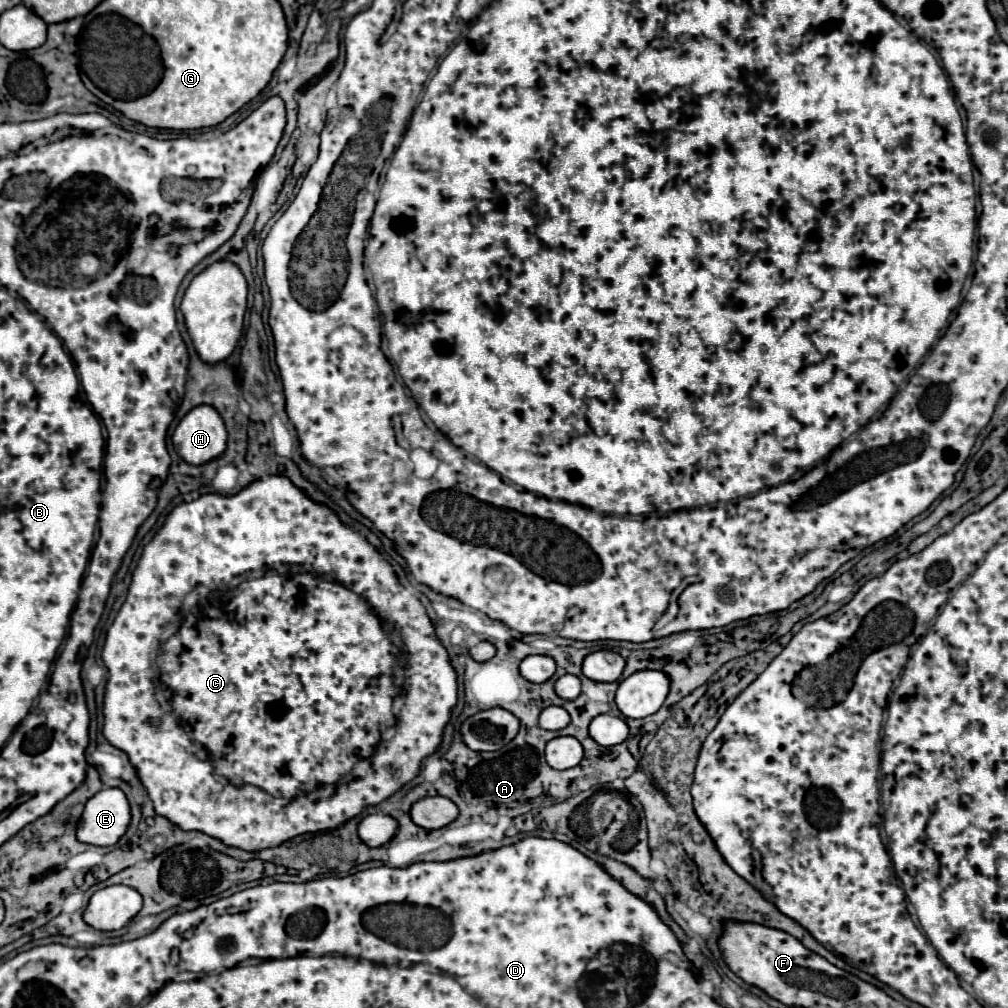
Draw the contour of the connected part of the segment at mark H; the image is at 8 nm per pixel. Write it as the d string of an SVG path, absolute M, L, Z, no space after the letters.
M197 405L179 421L171 439L187 463L203 465L225 451L227 431L215 407Z

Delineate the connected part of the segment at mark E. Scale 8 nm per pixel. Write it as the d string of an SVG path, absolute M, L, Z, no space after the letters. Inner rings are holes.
M101 789L93 795L77 825L77 837L81 843L109 847L119 841L127 831L131 811L127 797L121 789Z

